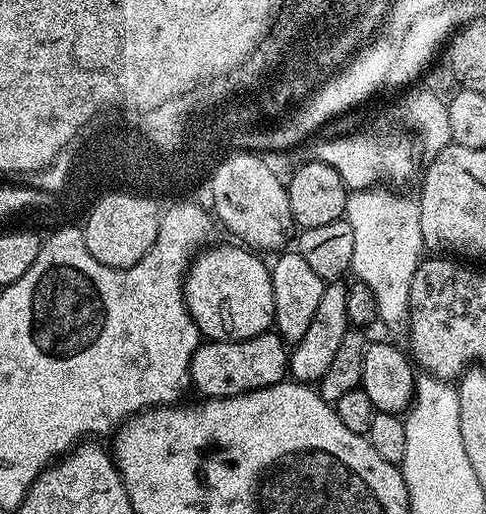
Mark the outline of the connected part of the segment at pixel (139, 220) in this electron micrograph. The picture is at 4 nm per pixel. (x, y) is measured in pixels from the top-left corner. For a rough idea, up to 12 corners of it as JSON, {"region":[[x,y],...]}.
{"region":[[106,191],[83,224],[87,251],[130,269],[155,243],[163,209]]}

